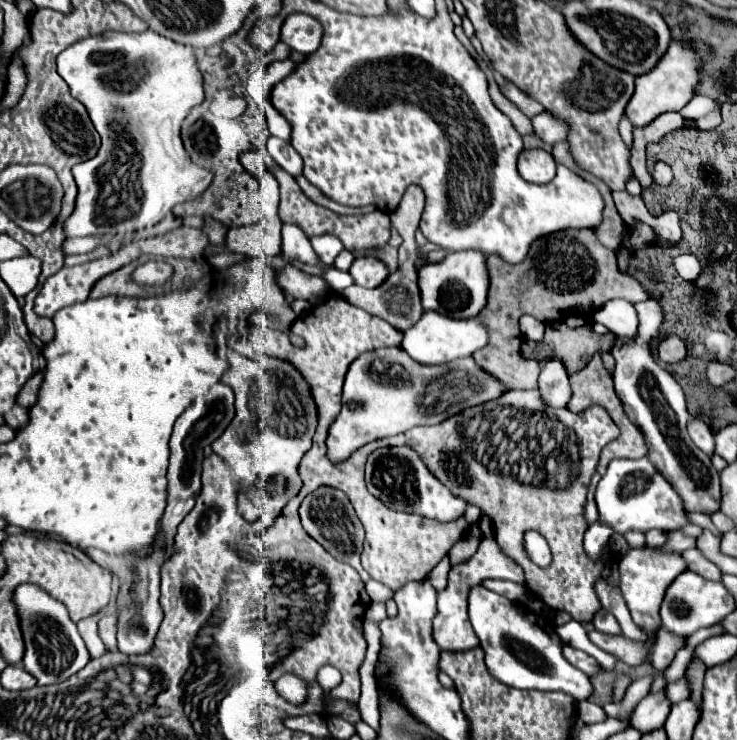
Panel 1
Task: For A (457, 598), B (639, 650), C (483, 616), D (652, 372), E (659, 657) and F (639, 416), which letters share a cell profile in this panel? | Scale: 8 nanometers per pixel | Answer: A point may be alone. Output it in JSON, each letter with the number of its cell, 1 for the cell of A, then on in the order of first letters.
{"A":1,"B":2,"C":3,"D":4,"E":5,"F":4}

